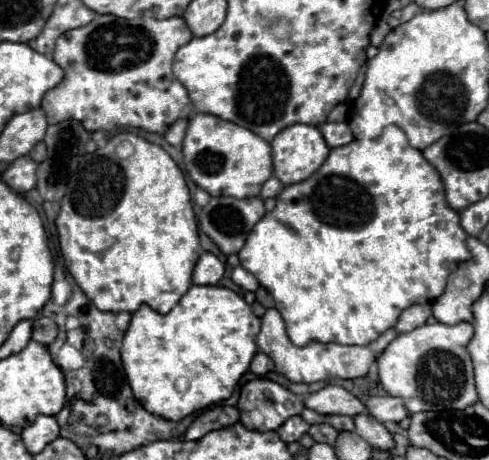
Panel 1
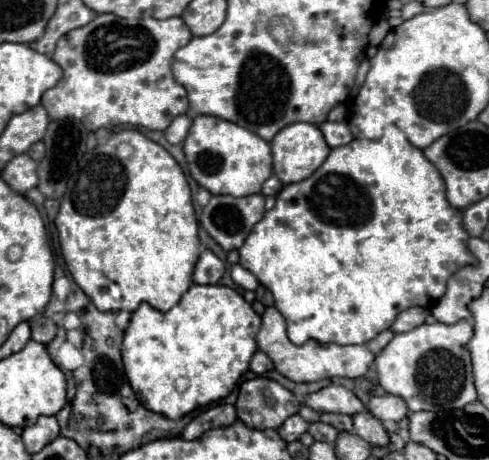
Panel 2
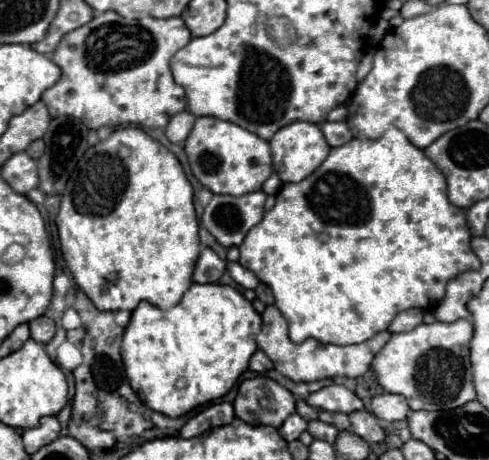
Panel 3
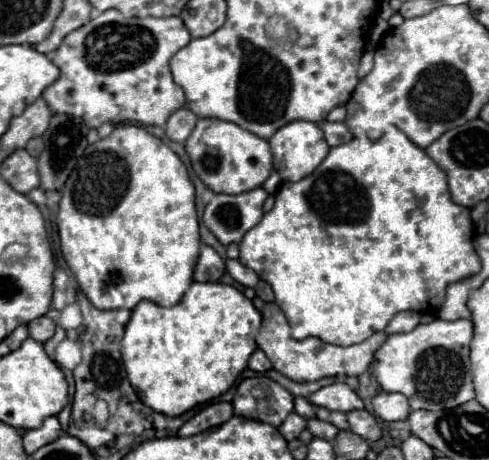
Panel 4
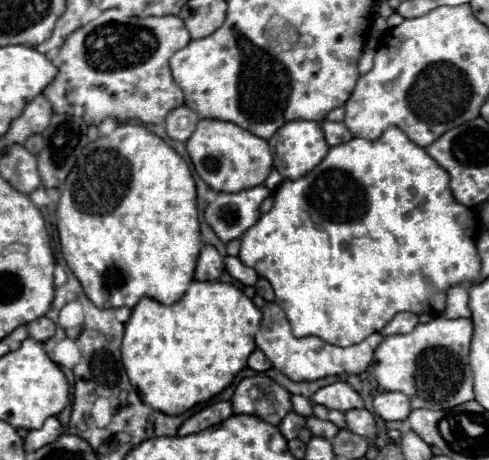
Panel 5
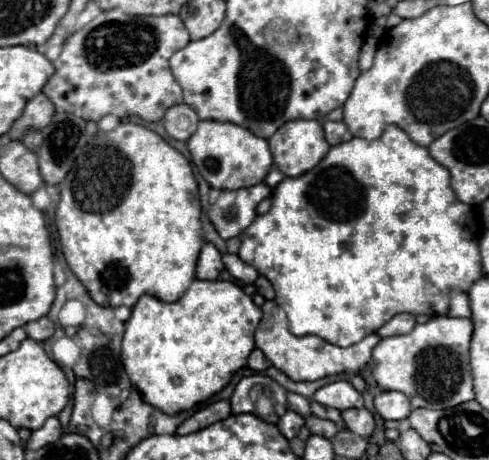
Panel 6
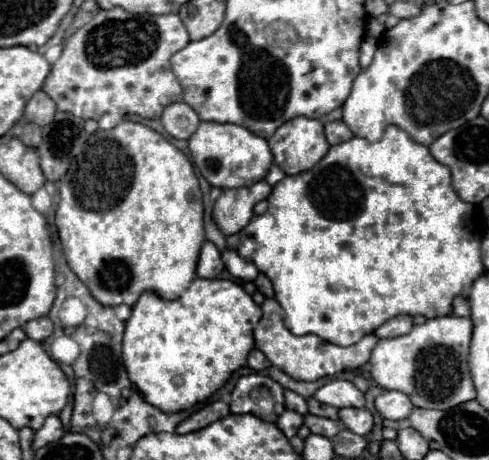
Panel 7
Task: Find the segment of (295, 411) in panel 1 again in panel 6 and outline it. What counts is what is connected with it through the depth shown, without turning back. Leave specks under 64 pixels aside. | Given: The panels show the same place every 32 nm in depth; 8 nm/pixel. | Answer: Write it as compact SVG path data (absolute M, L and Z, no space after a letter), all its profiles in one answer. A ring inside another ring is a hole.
M252 374L238 382L230 406L232 414L254 414L270 424L288 412L288 392L266 374Z

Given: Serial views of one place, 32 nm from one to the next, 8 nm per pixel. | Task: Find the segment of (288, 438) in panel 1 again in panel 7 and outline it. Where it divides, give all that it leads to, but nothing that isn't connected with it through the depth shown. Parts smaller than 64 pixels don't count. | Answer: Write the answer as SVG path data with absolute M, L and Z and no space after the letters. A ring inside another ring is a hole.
M286 410L286 412L278 418L276 424L278 424L278 428L284 432L286 438L292 438L292 436L296 436L298 428L304 424L304 416L300 416L300 414L294 412L294 410Z

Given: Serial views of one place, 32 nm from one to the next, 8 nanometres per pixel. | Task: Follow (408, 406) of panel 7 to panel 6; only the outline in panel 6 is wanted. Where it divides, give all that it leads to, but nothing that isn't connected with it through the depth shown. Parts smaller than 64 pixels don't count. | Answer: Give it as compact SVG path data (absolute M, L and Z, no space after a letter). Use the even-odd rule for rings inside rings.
M382 392L374 398L374 408L384 420L404 420L410 412L410 400L402 392Z

